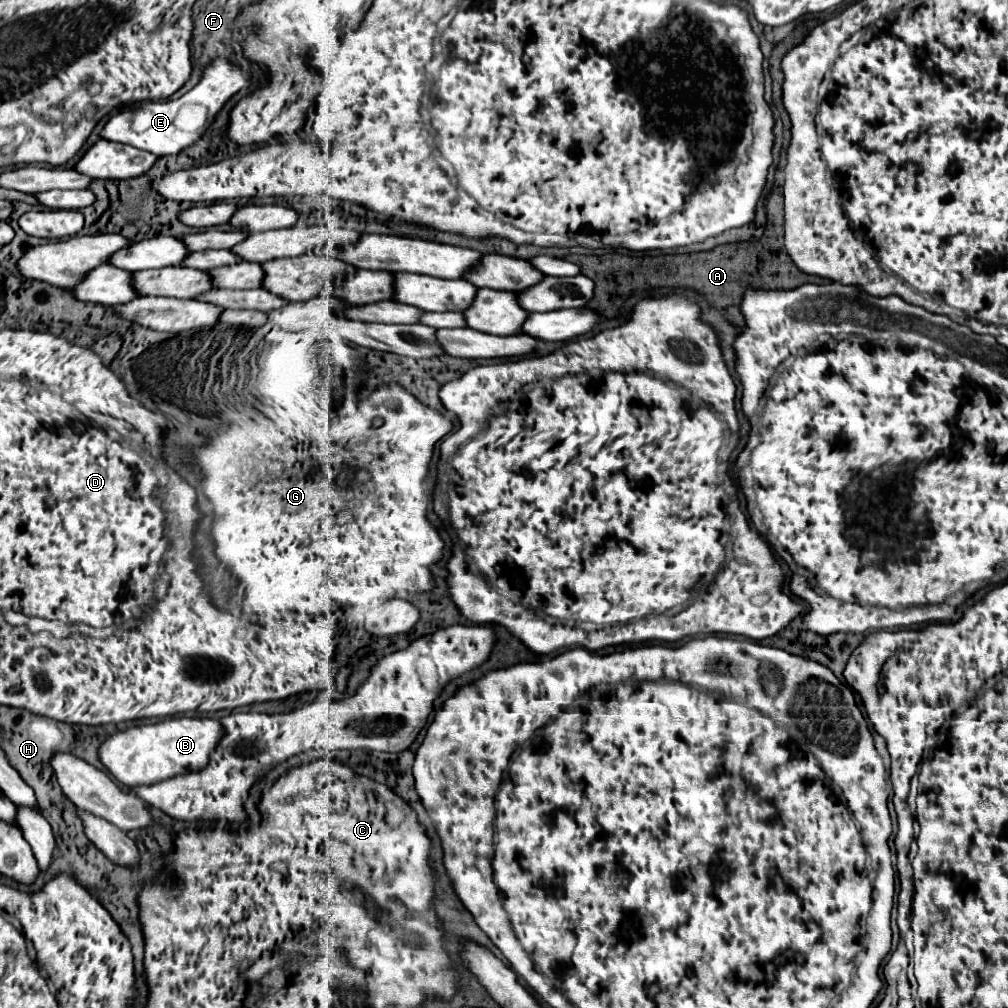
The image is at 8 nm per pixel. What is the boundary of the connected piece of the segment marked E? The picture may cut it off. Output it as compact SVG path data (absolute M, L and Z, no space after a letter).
M217 58L203 70L201 82L185 96L167 102L143 102L139 108L121 110L107 120L99 136L109 142L131 144L155 156L179 154L191 142L199 140L199 136L205 132L205 128L209 128L215 114L225 106L225 102L239 90L247 88L247 84L249 84L249 76L243 68L233 66L223 58Z

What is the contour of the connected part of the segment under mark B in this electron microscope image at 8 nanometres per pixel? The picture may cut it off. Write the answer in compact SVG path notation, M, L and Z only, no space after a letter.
M165 718L155 724L131 726L105 738L99 746L99 760L113 778L129 788L139 784L155 784L183 774L185 770L205 768L219 736L223 736L223 728L213 718Z

